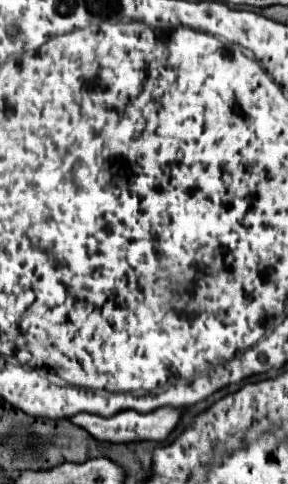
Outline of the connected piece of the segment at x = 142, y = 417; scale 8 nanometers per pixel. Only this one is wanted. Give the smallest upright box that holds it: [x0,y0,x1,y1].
[71,407,183,443]

